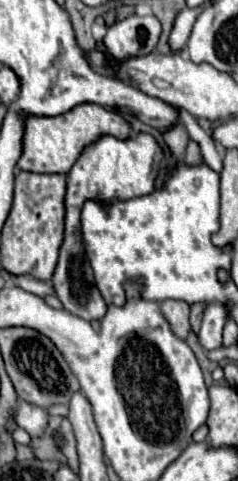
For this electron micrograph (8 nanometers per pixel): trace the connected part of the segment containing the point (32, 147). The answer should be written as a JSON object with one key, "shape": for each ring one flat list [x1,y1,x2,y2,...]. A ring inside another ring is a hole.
{"shape":[[79,104,71,112,53,118,31,116,25,124,23,136,23,154,17,166,25,172,39,174,67,174,71,166,79,160,81,152,97,142,101,136,115,136,119,140,131,138,131,124,117,112,105,110,99,104]]}

